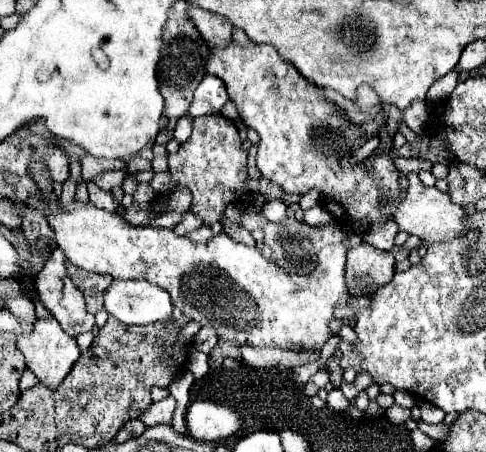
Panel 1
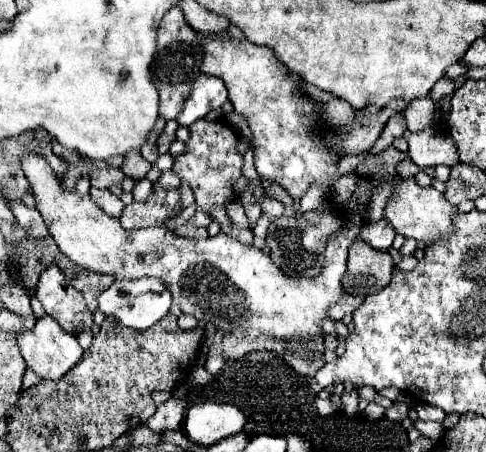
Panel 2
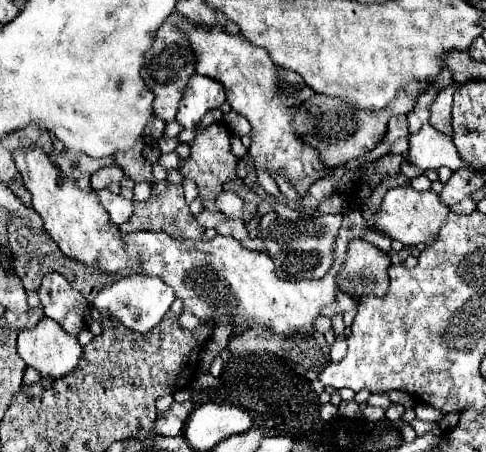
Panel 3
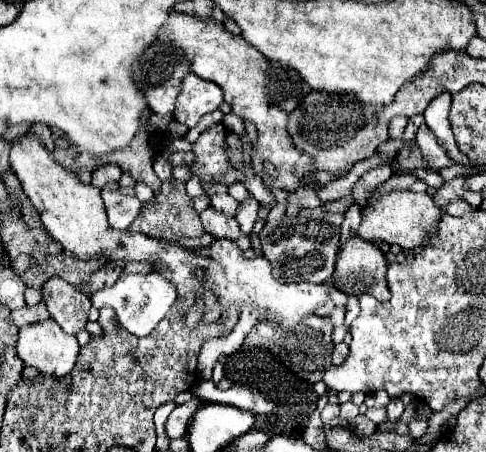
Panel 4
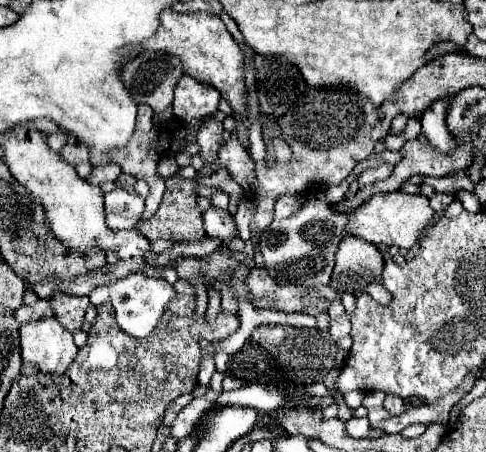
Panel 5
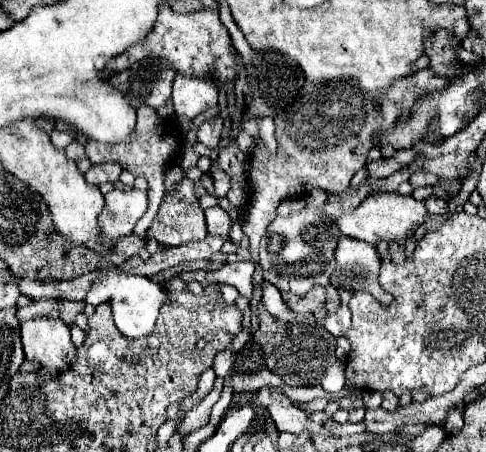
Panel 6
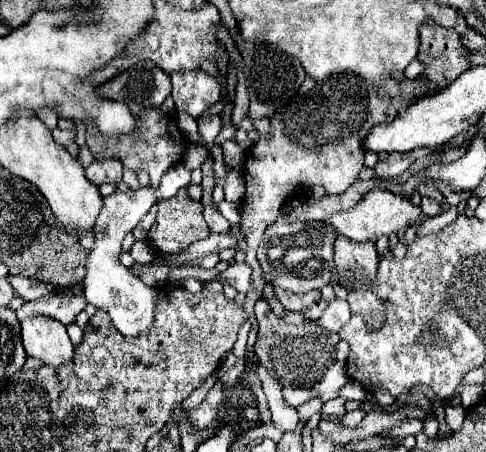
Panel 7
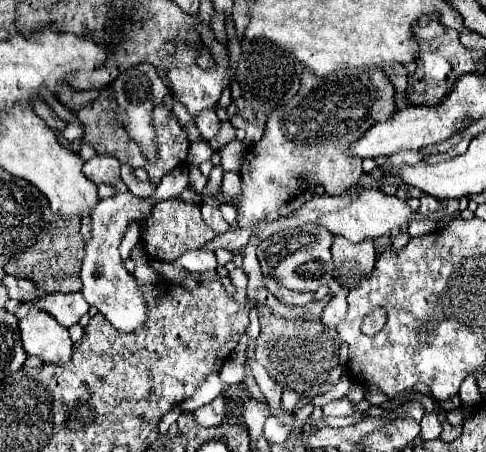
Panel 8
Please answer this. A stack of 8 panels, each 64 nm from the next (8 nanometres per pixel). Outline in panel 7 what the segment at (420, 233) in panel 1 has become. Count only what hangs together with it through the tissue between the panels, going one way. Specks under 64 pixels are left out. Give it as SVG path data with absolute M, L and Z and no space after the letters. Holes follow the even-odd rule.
M372 188L370 192L366 192L362 196L362 200L356 206L328 218L328 224L332 224L338 234L342 234L354 242L368 242L368 240L376 242L380 236L390 236L392 232L400 232L400 230L408 228L410 224L416 224L420 218L422 218L420 208L412 206L410 200L404 200L402 196L396 196L388 190Z

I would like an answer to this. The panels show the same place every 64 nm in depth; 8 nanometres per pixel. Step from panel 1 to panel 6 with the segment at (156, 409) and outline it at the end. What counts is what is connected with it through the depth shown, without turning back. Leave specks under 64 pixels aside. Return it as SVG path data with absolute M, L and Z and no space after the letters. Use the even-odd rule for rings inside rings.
M216 378L214 388L210 390L210 394L208 394L196 408L192 408L192 410L184 416L184 420L178 424L178 434L180 434L180 436L186 436L188 432L198 430L198 428L202 428L202 426L208 424L208 420L210 420L210 410L212 410L212 406L214 406L214 404L218 402L218 398L220 398L222 382L224 382L222 378Z

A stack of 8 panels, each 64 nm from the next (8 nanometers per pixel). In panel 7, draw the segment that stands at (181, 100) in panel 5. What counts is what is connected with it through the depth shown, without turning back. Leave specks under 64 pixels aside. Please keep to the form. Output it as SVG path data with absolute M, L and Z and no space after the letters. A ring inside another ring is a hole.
M202 70L172 72L172 98L176 108L198 118L220 100L220 82Z

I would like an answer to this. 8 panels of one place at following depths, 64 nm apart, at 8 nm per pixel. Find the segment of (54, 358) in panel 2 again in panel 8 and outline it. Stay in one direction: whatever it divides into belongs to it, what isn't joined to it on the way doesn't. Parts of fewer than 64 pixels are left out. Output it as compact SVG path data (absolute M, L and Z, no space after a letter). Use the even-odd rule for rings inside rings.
M30 310L20 322L20 336L26 354L40 356L44 362L50 364L64 364L70 360L72 354L72 340L68 330L56 322L44 310Z

